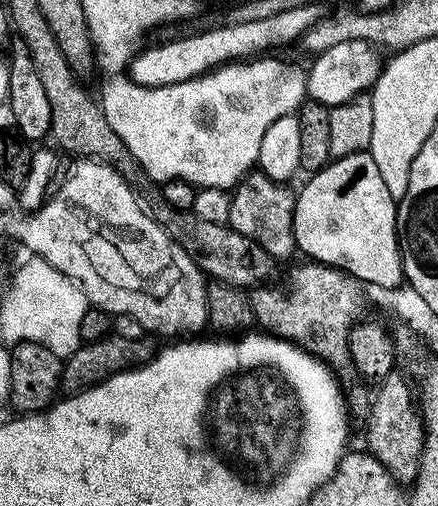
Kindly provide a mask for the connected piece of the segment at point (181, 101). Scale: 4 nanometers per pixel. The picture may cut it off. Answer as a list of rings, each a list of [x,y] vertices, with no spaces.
[[[254,57],[249,61],[227,63],[195,79],[163,87],[145,87],[129,77],[114,79],[100,94],[102,112],[104,117],[108,117],[108,125],[116,129],[116,137],[128,145],[132,157],[140,161],[152,179],[183,179],[198,189],[233,189],[257,164],[260,141],[264,141],[268,125],[272,125],[272,121],[280,121],[280,117],[295,114],[308,99],[307,72],[303,68],[301,71],[294,63],[266,58]]]

